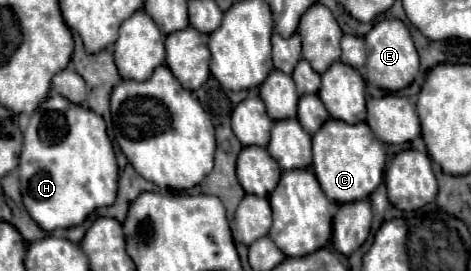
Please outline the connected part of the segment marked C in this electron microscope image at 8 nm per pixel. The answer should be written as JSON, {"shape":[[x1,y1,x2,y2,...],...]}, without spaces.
{"shape":[[329,119,313,135,313,171,323,187,323,193,335,203,351,203,367,199,383,181,385,171,385,145,373,135,367,123,343,123]]}

